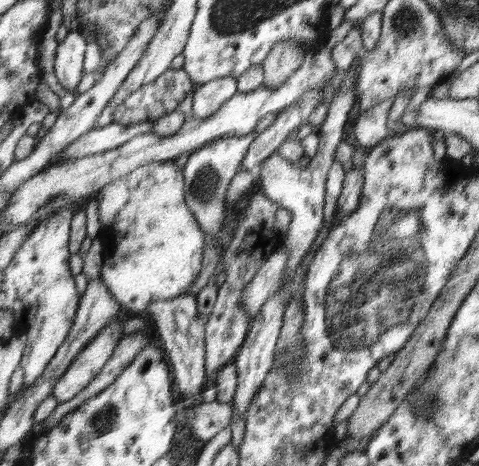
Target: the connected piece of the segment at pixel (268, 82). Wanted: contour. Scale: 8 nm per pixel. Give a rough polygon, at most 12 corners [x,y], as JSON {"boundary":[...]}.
{"boundary":[[279,41],[260,66],[271,90],[300,68],[307,50]]}

